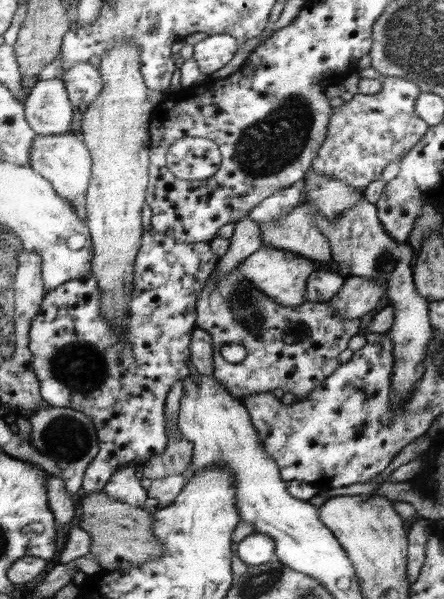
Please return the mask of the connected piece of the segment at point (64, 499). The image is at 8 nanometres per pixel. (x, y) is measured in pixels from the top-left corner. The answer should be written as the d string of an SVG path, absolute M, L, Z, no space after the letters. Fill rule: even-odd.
M46 472L46 487L48 505L58 527L61 528L68 523L72 523L78 507L72 499L72 494L66 491L64 481L61 478L52 477Z

